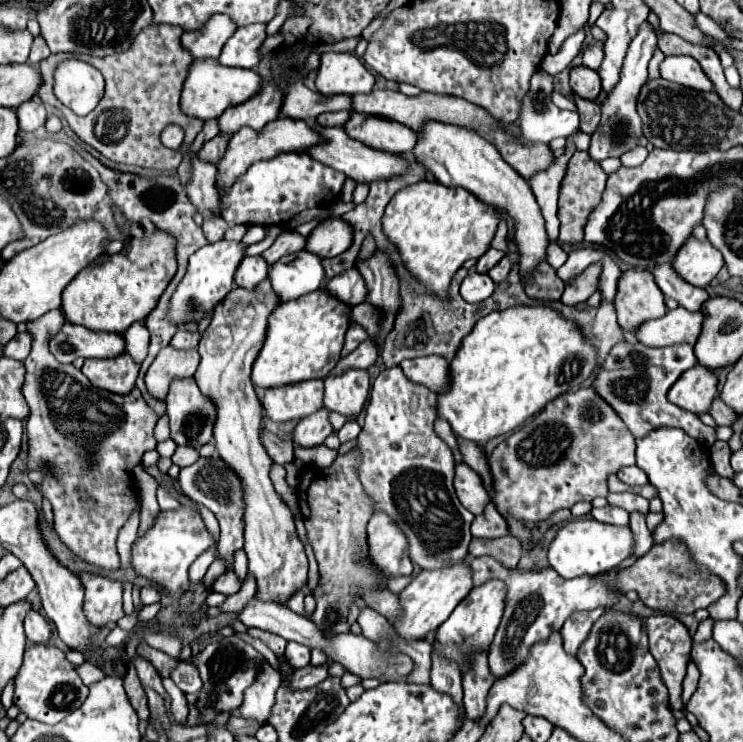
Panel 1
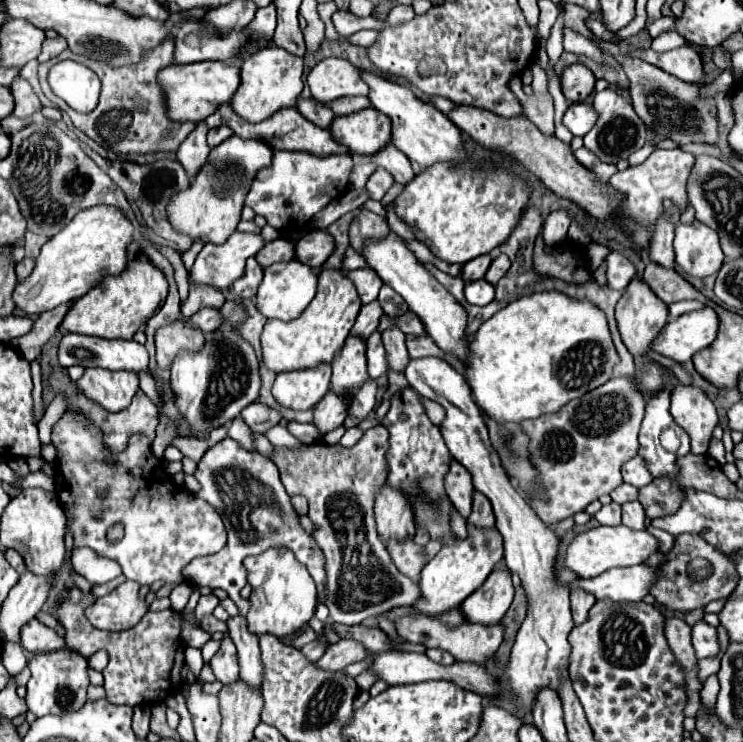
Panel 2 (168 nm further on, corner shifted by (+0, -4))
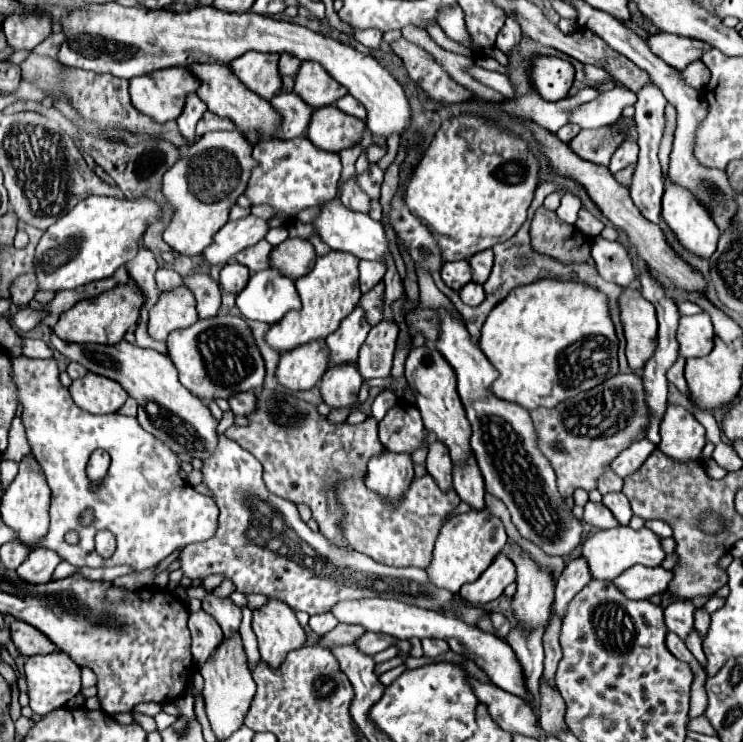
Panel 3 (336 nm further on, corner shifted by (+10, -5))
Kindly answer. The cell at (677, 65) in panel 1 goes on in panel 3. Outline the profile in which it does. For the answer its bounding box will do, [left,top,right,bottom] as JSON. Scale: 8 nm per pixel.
[647,33,709,71]

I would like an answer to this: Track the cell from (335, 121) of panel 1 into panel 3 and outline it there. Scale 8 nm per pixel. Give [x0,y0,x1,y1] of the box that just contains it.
[271,93,313,139]

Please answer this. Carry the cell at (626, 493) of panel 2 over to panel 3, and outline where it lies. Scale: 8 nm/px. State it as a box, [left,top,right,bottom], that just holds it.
[597,467,623,495]

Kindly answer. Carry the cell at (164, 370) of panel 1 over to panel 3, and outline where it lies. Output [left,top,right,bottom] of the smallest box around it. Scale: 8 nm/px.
[149,287,197,339]

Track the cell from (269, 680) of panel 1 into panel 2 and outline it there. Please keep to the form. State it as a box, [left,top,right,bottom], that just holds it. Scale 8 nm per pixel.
[229,616,263,690]

